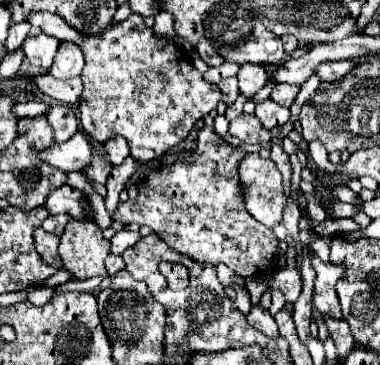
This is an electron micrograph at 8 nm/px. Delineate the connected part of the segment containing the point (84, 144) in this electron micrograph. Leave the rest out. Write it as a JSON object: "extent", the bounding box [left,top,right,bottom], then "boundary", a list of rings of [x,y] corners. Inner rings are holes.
{"extent":[38,130,92,172],"boundary":[[[78,130],[70,140],[62,144],[48,146],[38,154],[38,158],[62,172],[72,172],[72,170],[84,170],[90,164],[92,156],[92,144],[88,138]]]}

